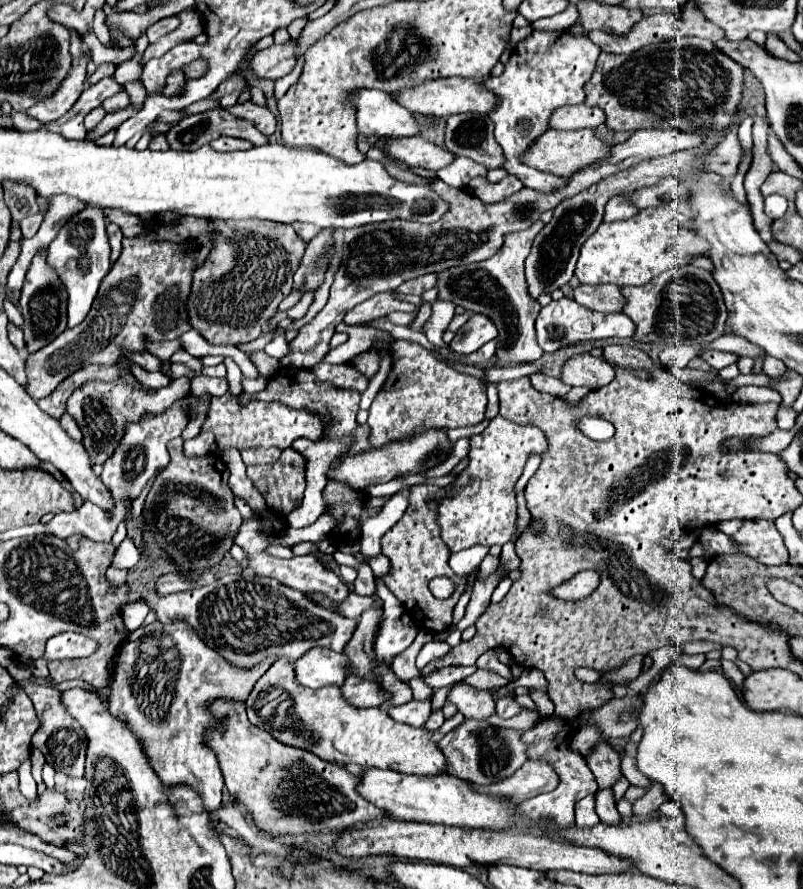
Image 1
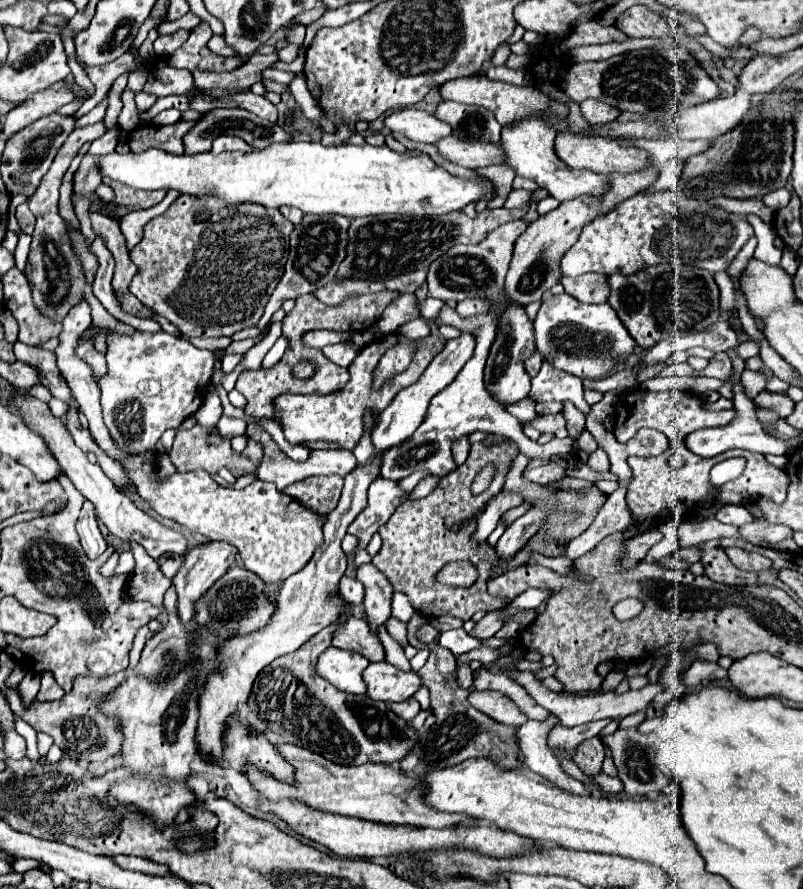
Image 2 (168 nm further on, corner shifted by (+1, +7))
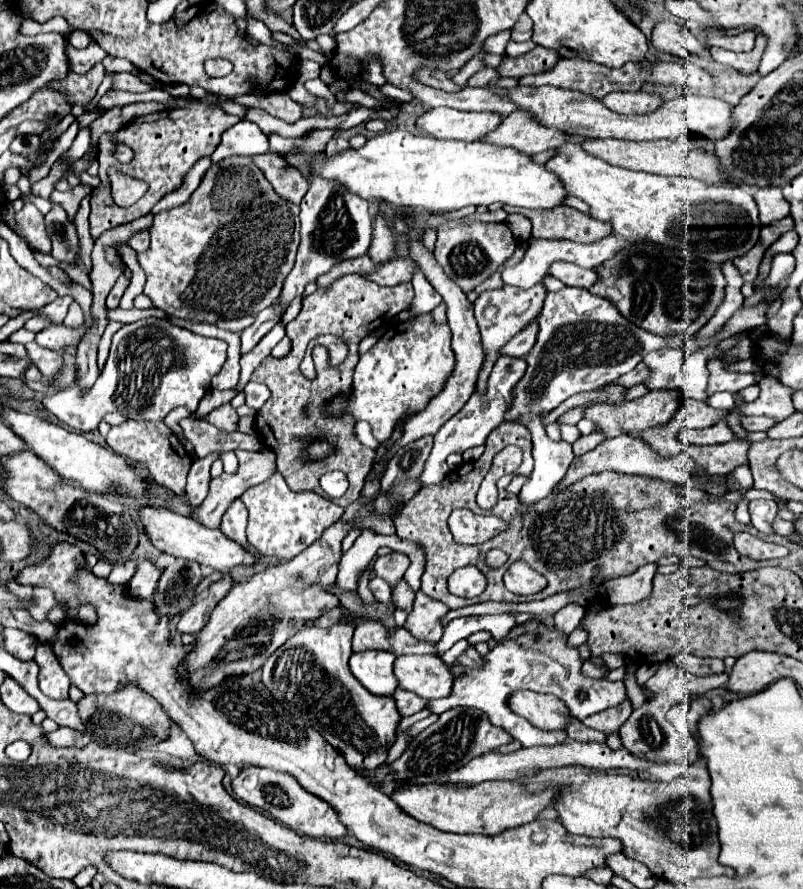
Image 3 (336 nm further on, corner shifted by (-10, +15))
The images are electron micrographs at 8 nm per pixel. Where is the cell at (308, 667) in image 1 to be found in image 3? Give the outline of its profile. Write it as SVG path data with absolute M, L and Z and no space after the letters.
M367 650L353 654L349 660L353 676L375 696L393 696L399 682L393 674L395 654Z

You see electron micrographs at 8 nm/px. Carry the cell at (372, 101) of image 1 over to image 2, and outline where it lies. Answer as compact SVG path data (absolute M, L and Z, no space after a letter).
M400 108L390 112L390 116L384 118L384 126L390 128L392 132L404 134L414 142L426 144L432 144L450 134L448 124L440 122L436 116L418 108Z

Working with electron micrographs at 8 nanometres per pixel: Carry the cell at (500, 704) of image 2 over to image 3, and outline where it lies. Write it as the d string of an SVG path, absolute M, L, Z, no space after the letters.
M515 692L515 696L511 696L511 708L515 708L515 712L527 718L533 726L547 732L565 730L571 720L569 708L551 694Z

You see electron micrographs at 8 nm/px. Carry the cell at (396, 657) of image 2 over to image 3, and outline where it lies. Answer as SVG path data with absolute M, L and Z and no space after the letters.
M365 568L365 572L359 578L359 588L357 588L359 594L363 596L363 600L375 600L373 594L371 594L371 590L369 590L369 580L371 580L371 570Z

